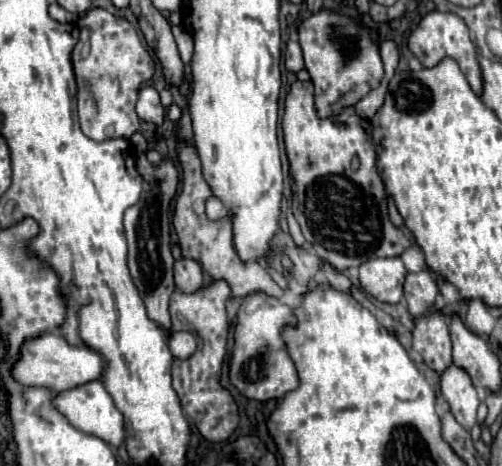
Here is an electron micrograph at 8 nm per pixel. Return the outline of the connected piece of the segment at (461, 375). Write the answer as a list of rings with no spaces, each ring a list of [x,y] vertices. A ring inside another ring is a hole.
[[[458,365],[446,367],[440,377],[440,393],[450,403],[454,419],[462,427],[472,429],[476,425],[476,409],[480,405],[480,399],[470,375]]]

